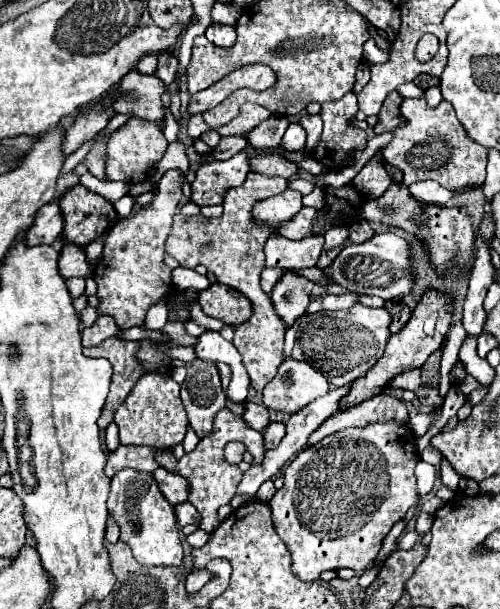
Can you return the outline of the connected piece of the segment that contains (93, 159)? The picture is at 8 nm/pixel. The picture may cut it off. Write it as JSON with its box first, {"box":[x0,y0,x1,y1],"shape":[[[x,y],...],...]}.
{"box":[84,137,108,179],"shape":[[[102,137],[102,139],[94,145],[94,149],[88,153],[88,157],[84,159],[84,163],[88,165],[88,171],[90,171],[92,175],[96,175],[98,179],[106,179],[106,175],[104,175],[104,145],[106,145],[106,139],[108,139],[108,137]]]}

